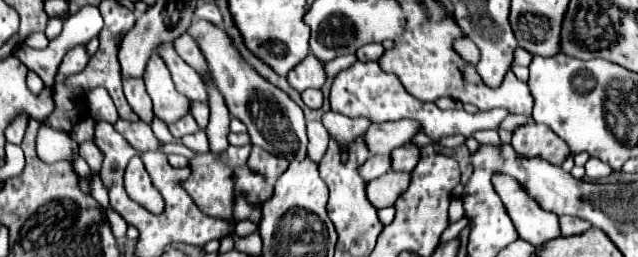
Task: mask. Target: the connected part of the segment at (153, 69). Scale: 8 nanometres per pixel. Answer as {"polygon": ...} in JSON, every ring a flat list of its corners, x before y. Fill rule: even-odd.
{"polygon":[[153,53,147,63,145,87,153,99,153,113,167,125,189,113,189,99,177,93,175,85,171,83,171,73,157,53]]}

